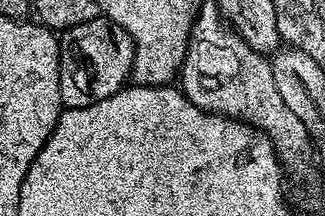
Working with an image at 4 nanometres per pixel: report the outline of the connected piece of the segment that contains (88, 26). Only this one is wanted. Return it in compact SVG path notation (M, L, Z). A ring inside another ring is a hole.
M106 16L90 19L90 23L78 23L78 27L63 30L60 37L60 103L64 109L90 107L102 99L110 99L118 90L129 84L134 63L134 43L118 23Z

